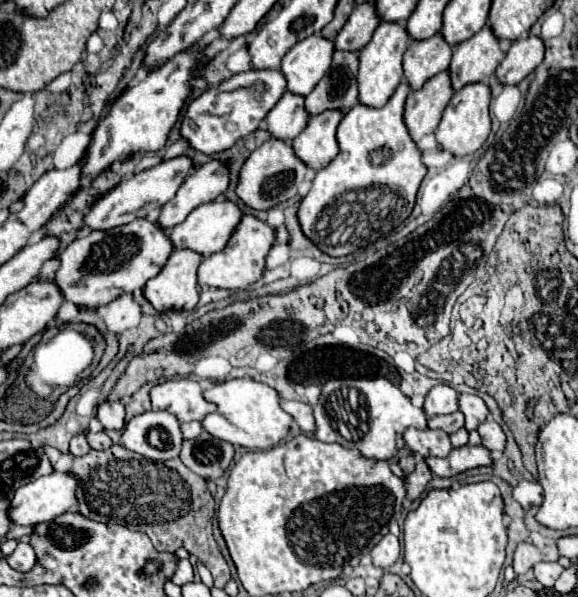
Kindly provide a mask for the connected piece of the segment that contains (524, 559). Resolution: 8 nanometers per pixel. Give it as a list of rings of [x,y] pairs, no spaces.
[[[519,543],[517,551],[515,551],[515,559],[513,559],[513,569],[517,575],[525,575],[535,563],[541,561],[557,561],[559,553],[557,553],[557,545],[545,545],[545,547],[535,547],[531,543]]]

